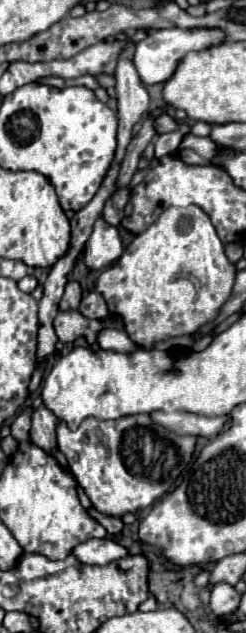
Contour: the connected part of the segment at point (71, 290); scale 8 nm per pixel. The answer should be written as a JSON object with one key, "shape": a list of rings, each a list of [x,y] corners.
{"shape":[[[69,281],[67,287],[65,287],[65,295],[59,303],[59,309],[77,309],[79,307],[79,301],[81,301],[81,287],[77,281]]]}

